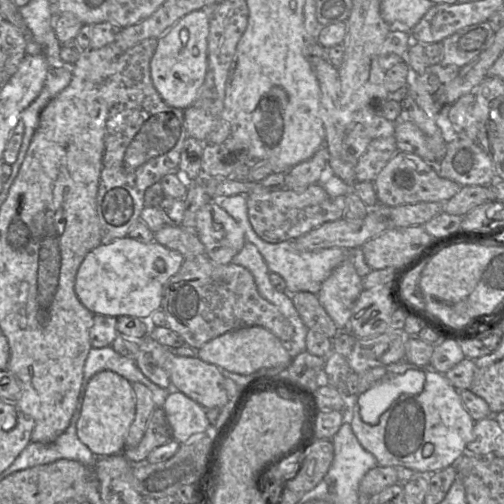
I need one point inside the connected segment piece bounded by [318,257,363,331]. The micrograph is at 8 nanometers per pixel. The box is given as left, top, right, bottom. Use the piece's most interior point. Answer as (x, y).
(339, 292)

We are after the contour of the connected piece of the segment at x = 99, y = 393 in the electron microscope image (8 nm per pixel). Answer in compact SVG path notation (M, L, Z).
M110 370L98 372L88 383L77 422L77 435L96 457L119 454L125 449L126 437L135 415L136 397L132 383Z

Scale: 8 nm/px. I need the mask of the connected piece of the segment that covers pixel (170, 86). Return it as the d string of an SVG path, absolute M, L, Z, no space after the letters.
M196 10L158 38L158 46L150 62L150 74L155 89L168 105L185 110L196 99L208 67L209 28L207 13Z

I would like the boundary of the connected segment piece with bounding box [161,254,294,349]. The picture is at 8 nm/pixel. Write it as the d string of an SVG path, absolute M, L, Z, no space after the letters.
M205 254L185 258L178 273L164 288L161 309L168 327L195 349L228 331L250 326L262 326L282 342L290 342L294 336L291 323L275 305L260 295L248 269L233 263L214 263Z

